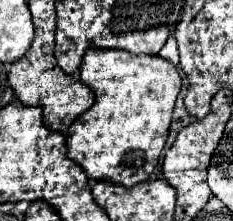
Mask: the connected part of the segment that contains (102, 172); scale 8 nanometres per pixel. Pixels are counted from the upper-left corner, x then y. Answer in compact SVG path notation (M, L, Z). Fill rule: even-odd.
M91 48L79 76L95 92L95 104L67 128L67 156L93 180L135 186L151 176L169 136L171 114L181 90L181 76L159 54L129 54Z

